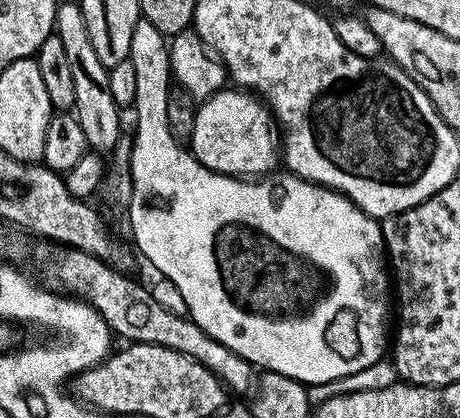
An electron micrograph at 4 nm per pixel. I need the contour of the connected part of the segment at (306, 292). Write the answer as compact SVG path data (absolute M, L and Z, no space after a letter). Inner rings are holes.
M144 19L135 23L135 32L131 34L131 47L129 48L129 56L127 58L131 63L135 63L135 103L132 108L137 112L137 130L132 130L131 136L133 141L133 150L130 157L130 171L129 175L133 180L133 190L131 191L131 199L127 206L129 212L129 229L133 232L132 244L135 246L136 252L141 253L170 281L171 284L177 288L177 293L181 296L181 301L186 305L188 316L193 318L193 321L200 329L207 331L207 335L211 335L211 339L215 339L219 343L223 343L223 347L227 347L231 351L235 351L235 355L243 355L243 359L247 359L258 370L268 371L270 373L278 373L279 375L287 375L296 381L302 381L307 387L313 384L323 384L328 381L337 380L340 377L354 377L356 378L359 373L367 367L371 367L376 361L382 360L384 351L387 349L387 337L385 341L385 316L390 316L391 313L391 273L387 268L387 254L385 252L385 243L381 239L381 227L378 218L369 217L358 205L348 201L341 193L336 193L334 189L326 189L323 185L316 185L313 181L305 181L302 177L294 177L292 175L284 175L285 177L277 177L278 175L269 175L264 179L242 179L240 177L229 177L225 173L216 173L207 168L206 165L201 165L196 157L188 148L183 147L182 142L173 138L173 132L169 129L167 123L167 111L169 110L169 98L171 96L171 74L169 71L169 46L167 38L158 31L151 23L147 23Z

